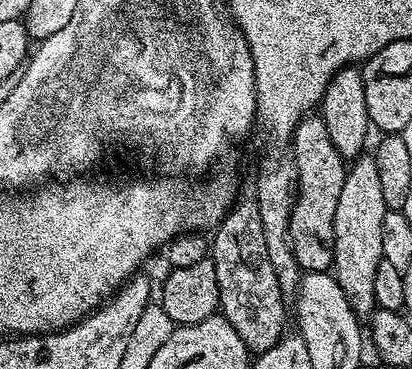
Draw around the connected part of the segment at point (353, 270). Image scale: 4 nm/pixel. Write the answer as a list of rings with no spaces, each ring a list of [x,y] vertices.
[[[363,153],[349,164],[344,185],[340,185],[340,197],[336,201],[334,218],[334,279],[344,289],[350,308],[359,317],[374,314],[376,304],[376,269],[384,262],[382,258],[382,222],[387,207],[380,194],[380,173],[376,170],[373,154]]]

